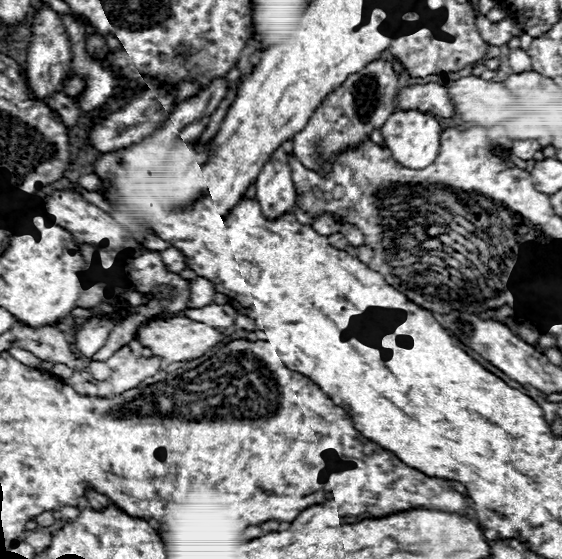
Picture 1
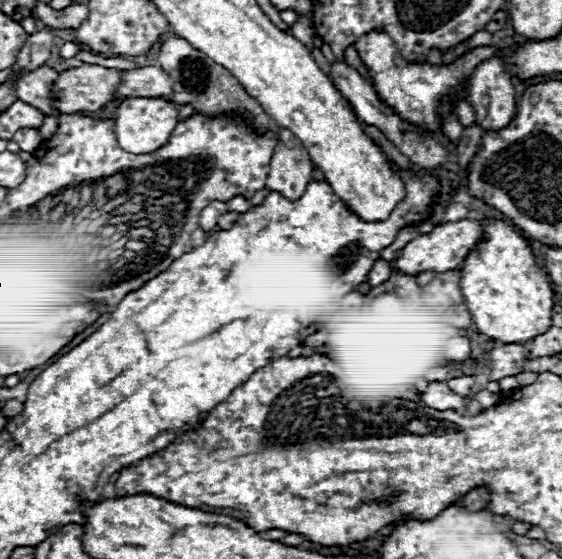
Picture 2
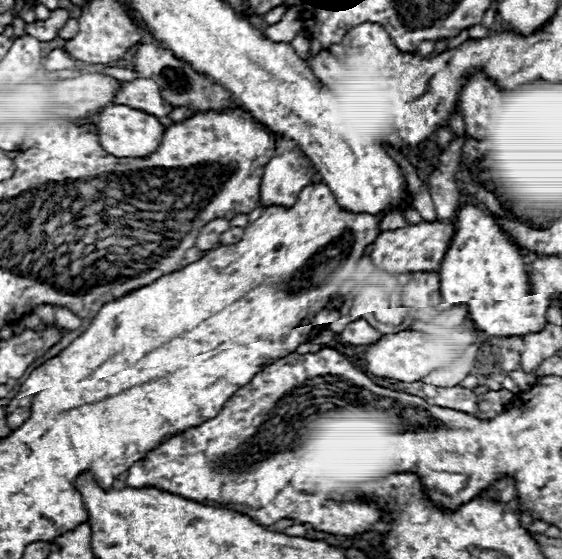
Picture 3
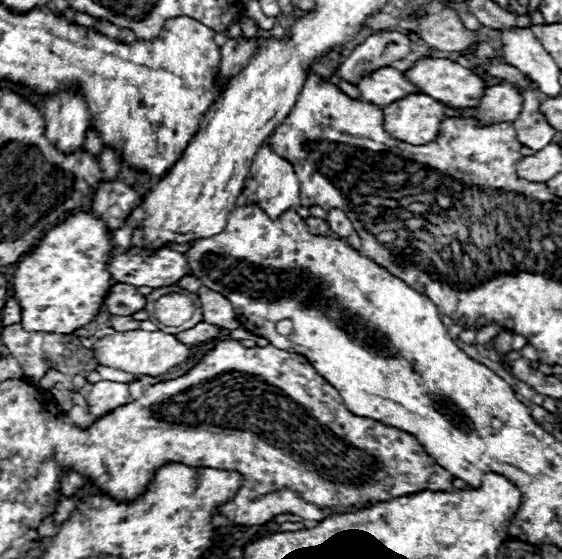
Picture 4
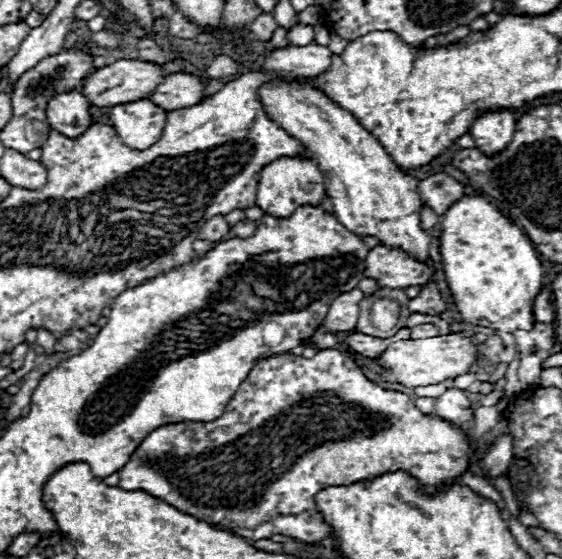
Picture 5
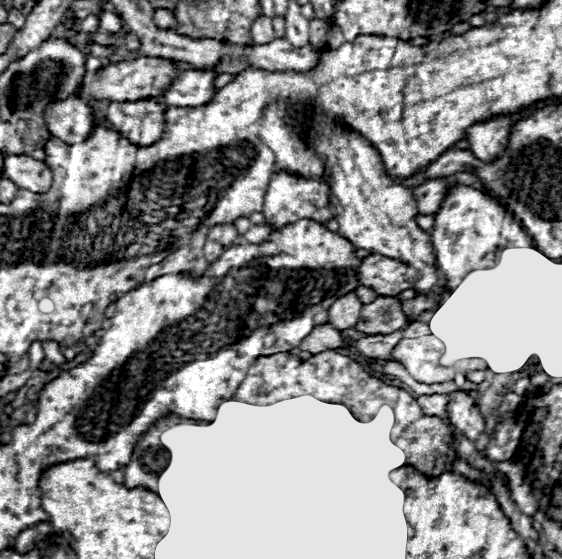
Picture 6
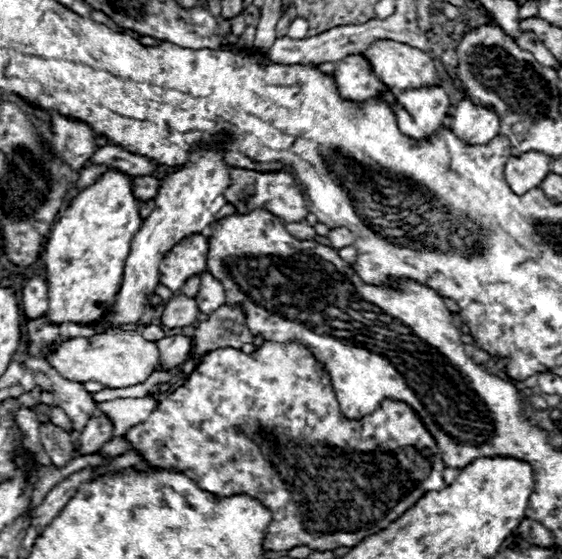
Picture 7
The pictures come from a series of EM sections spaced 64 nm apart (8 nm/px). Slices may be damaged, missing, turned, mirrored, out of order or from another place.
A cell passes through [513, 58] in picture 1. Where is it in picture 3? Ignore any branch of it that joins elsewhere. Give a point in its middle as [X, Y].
[24, 59]

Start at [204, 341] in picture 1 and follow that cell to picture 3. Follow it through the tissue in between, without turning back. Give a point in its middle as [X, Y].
[408, 356]

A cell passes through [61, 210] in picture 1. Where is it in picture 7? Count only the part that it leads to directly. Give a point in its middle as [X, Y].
[190, 256]

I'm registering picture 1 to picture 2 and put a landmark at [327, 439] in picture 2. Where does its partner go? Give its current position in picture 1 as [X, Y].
[227, 426]

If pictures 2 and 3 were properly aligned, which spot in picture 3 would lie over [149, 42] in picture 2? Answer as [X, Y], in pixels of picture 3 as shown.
[131, 52]

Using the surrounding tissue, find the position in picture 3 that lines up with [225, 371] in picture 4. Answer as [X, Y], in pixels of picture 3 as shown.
[339, 380]

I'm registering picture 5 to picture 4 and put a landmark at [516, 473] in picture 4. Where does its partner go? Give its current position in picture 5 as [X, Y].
[53, 465]

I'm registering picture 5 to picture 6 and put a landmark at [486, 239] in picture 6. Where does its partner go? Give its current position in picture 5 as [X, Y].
[487, 246]

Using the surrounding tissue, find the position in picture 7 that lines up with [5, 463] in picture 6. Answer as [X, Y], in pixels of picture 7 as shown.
[560, 462]

